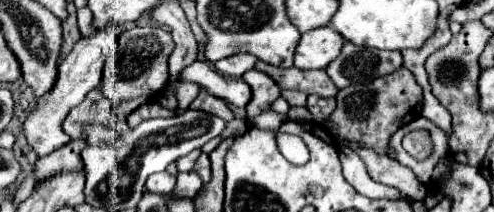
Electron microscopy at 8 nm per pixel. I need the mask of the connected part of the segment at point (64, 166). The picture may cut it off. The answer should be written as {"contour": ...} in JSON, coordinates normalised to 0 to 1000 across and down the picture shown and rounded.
{"contour":[[[148,656],[132,693],[119,693],[115,712],[99,722],[95,741],[79,741],[71,788],[75,788],[75,854],[111,825],[119,807],[156,807],[168,788],[164,759],[164,712],[172,693],[168,656]]]}

